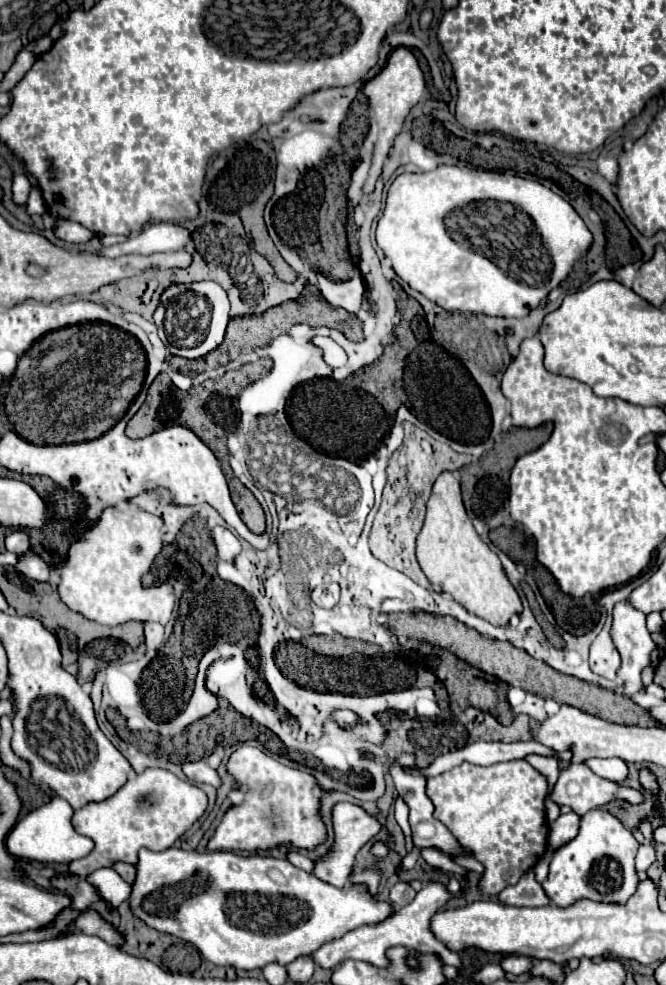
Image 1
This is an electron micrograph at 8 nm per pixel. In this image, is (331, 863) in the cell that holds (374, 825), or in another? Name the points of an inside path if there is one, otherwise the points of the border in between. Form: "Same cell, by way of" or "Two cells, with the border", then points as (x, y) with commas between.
Same cell, by way of (352, 848)

